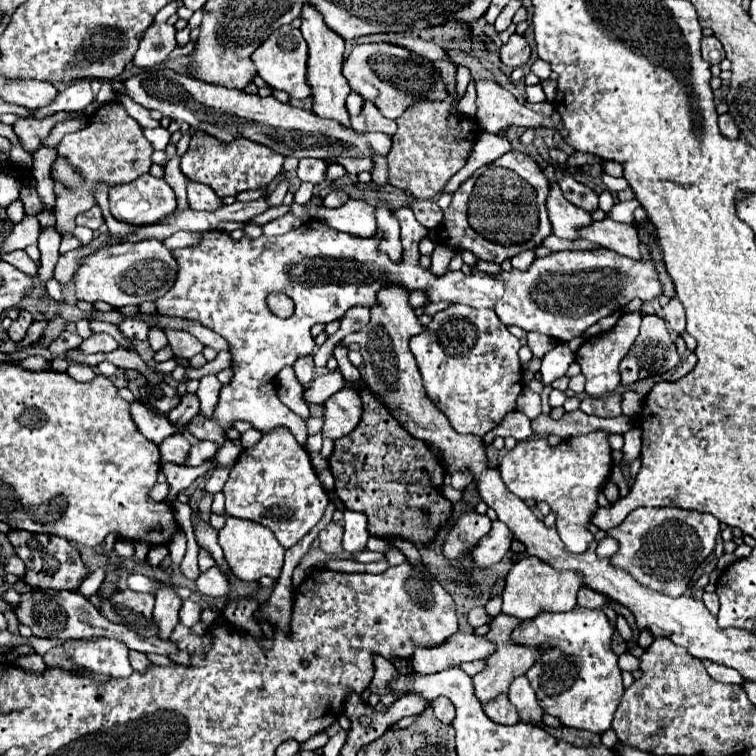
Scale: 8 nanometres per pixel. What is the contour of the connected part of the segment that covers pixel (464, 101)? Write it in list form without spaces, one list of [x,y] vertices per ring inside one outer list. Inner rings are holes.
[[[473,80],[469,81],[468,87],[464,96],[459,100],[458,109],[463,115],[474,118],[476,116],[477,92]]]

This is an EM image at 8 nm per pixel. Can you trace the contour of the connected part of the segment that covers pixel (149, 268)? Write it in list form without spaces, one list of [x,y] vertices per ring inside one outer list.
[[[145,239],[139,243],[117,243],[83,259],[75,273],[75,297],[77,301],[87,301],[91,305],[95,301],[105,301],[115,309],[125,305],[139,305],[141,301],[155,301],[157,297],[163,297],[169,291],[169,285],[173,285],[173,277],[177,277],[177,261],[173,261],[173,251],[167,249],[161,241]]]

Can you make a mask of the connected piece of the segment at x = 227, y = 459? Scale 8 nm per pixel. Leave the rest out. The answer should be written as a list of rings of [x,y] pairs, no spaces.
[[[225,439],[223,447],[219,447],[219,451],[215,453],[213,463],[217,467],[231,467],[231,465],[235,465],[239,453],[241,453],[241,447],[233,447],[233,443],[229,439]]]

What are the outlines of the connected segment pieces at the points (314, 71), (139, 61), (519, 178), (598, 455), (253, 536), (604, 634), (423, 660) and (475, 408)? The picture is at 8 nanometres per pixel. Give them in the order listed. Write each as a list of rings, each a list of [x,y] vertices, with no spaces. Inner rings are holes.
[[[305,5],[303,13],[301,13],[301,21],[303,21],[301,33],[309,45],[307,85],[311,87],[311,97],[313,97],[313,109],[311,111],[321,119],[335,119],[343,127],[347,127],[351,123],[349,123],[349,113],[345,109],[345,99],[351,93],[351,89],[349,89],[349,83],[345,81],[345,77],[341,75],[345,41],[325,25],[323,17],[311,5]]]
[[[153,23],[143,33],[139,49],[133,57],[135,67],[155,67],[167,59],[167,55],[177,47],[175,27],[169,23]]]
[[[521,151],[505,153],[491,165],[477,169],[453,193],[451,205],[437,227],[437,241],[453,251],[471,251],[479,261],[493,261],[497,265],[521,251],[533,251],[551,235],[551,221],[547,217],[549,187],[535,159]]]
[[[593,431],[565,439],[557,447],[547,445],[547,439],[525,439],[517,441],[517,445],[499,463],[501,479],[513,495],[519,499],[533,497],[551,505],[551,511],[557,515],[557,531],[565,541],[565,547],[573,553],[583,553],[595,539],[593,533],[587,531],[587,525],[589,517],[593,517],[593,511],[599,507],[599,483],[607,479],[613,467],[607,437],[607,431]]]
[[[227,517],[225,527],[219,531],[219,545],[225,553],[227,563],[229,563],[229,571],[241,581],[259,581],[265,575],[271,579],[277,579],[281,575],[285,549],[279,545],[273,531],[263,525],[257,525],[253,521],[241,521],[235,517]]]
[[[575,607],[569,613],[541,613],[531,621],[523,621],[513,631],[517,643],[553,643],[555,649],[527,671],[527,679],[537,693],[541,709],[557,717],[565,727],[603,733],[611,729],[613,713],[619,705],[623,683],[617,655],[611,651],[613,627],[603,611]]]
[[[457,631],[445,645],[437,649],[417,649],[413,655],[413,671],[417,675],[439,673],[449,667],[457,667],[465,661],[487,659],[495,651],[495,643],[487,637]]]
[[[453,303],[445,311],[433,315],[433,321],[425,333],[419,333],[409,341],[409,349],[417,359],[427,397],[445,413],[457,433],[471,433],[477,437],[483,437],[487,431],[497,427],[507,411],[515,411],[515,399],[523,391],[521,363],[517,357],[519,347],[519,339],[507,331],[493,311],[473,309],[459,303]]]

